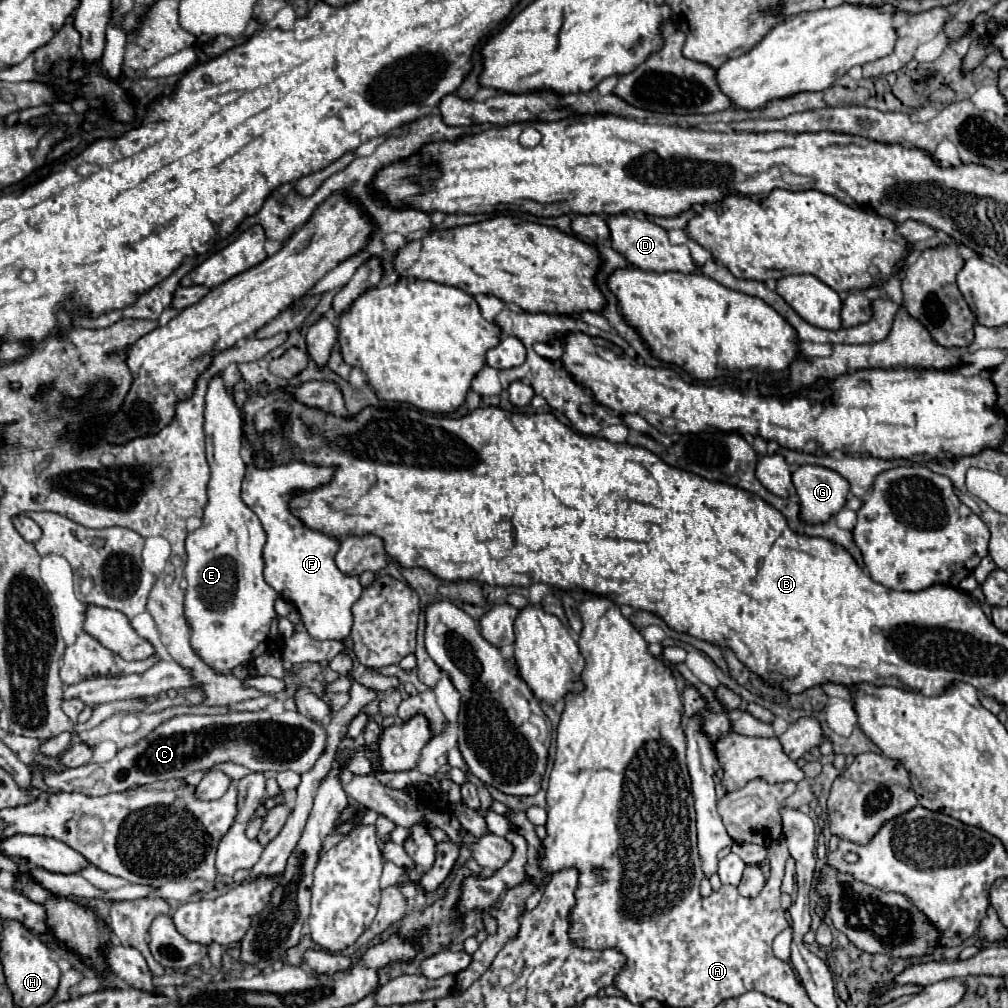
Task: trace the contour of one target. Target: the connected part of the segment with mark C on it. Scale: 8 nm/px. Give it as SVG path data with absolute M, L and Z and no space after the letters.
M260 710L260 712L228 712L222 716L176 716L168 720L166 724L158 726L148 738L144 738L136 746L120 750L116 758L110 760L108 764L84 764L78 768L66 768L60 774L44 770L44 774L46 774L46 784L56 792L80 792L86 796L106 796L112 792L124 792L132 786L184 778L196 770L208 772L216 764L222 764L222 762L234 762L234 764L250 768L252 772L292 770L298 774L304 774L314 766L316 758L324 750L324 744L326 744L324 726L318 726L316 722L302 716L300 712L290 712L290 710L284 710L282 714L270 714L266 710Z

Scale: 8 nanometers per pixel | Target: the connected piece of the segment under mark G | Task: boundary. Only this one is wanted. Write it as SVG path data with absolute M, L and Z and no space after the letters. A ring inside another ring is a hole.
M804 464L792 474L800 496L800 516L806 522L824 522L844 508L850 484L828 468Z

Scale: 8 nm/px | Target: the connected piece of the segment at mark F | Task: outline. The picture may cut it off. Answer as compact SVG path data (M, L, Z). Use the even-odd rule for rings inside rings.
M290 462L272 468L258 468L250 464L242 482L242 500L260 518L266 530L264 578L278 592L280 598L296 606L296 610L302 616L304 628L316 640L348 638L352 628L350 608L362 594L358 576L350 578L342 574L334 564L338 540L306 528L288 510L288 502L296 490L314 490L330 480L332 480L332 468L318 468L304 462Z

